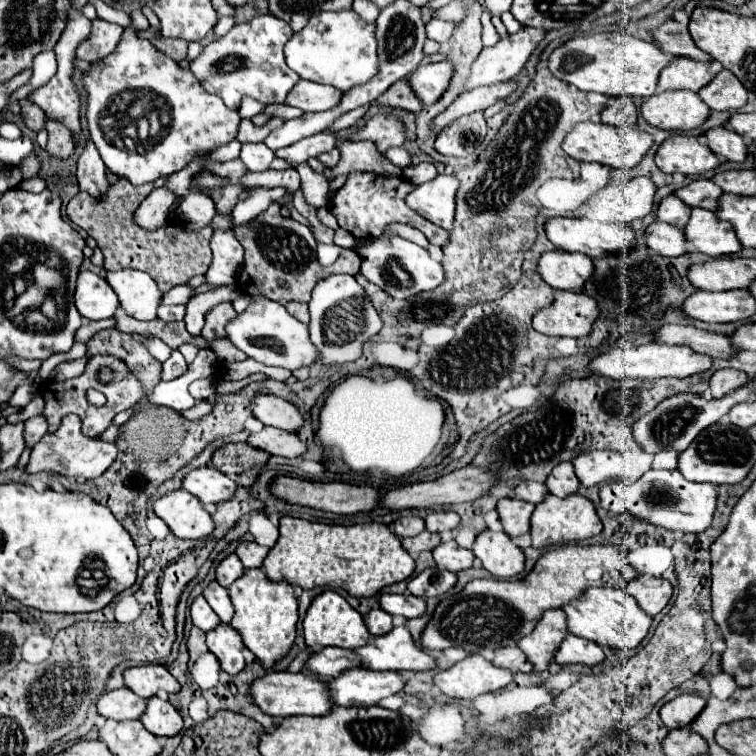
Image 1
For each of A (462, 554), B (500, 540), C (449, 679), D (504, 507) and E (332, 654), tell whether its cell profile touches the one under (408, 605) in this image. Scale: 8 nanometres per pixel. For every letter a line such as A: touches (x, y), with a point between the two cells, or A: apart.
A: apart
B: apart
C: apart
D: apart
E: apart

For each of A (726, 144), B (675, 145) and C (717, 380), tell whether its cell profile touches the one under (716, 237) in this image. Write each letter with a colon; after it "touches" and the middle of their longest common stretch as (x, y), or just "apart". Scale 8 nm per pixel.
A: apart
B: apart
C: apart

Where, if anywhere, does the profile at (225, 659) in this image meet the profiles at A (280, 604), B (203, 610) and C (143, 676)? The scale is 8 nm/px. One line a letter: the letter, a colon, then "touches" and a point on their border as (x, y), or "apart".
A: touches (238, 633)
B: touches (213, 628)
C: apart

